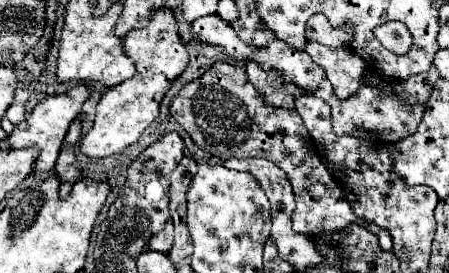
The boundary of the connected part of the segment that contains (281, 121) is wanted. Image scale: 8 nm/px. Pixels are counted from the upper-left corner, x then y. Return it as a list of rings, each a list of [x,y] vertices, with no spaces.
[[[216,62],[214,72],[210,70],[182,88],[182,92],[172,100],[170,112],[198,148],[220,156],[222,160],[252,156],[266,158],[280,166],[286,172],[296,198],[296,210],[292,214],[292,230],[296,234],[312,236],[320,232],[338,232],[350,224],[360,224],[378,236],[382,250],[392,248],[392,238],[386,230],[360,220],[352,212],[342,188],[320,162],[316,146],[312,152],[312,138],[308,138],[308,130],[298,112],[268,106],[262,94],[248,82],[242,66]]]

